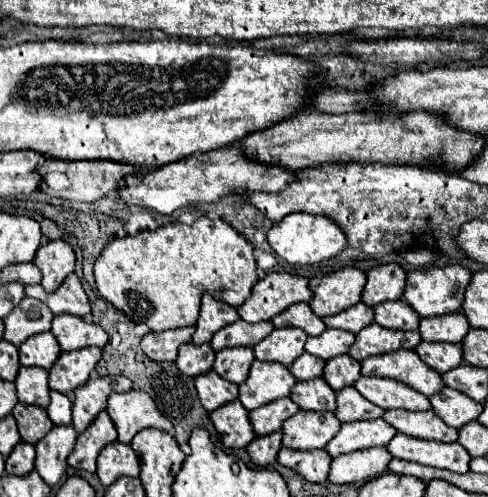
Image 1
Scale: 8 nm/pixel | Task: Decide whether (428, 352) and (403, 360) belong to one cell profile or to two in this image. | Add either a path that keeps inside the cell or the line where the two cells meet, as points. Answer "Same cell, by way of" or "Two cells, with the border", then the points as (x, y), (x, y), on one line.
Two cells, with the border (414, 350), (430, 369), (434, 369), (434, 371), (441, 374)

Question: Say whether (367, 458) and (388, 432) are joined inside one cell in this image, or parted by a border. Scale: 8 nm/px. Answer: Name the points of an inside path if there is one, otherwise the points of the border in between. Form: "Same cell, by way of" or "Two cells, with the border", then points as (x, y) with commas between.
Two cells, with the border (333, 458), (339, 457), (340, 455), (346, 453), (353, 453), (354, 451), (359, 451), (362, 449), (369, 449), (370, 447), (386, 446)

